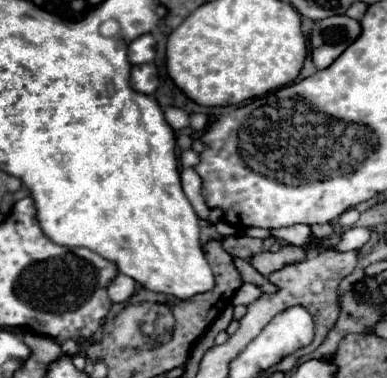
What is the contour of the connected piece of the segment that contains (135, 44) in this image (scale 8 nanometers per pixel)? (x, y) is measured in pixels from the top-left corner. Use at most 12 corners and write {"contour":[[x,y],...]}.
{"contour":[[153,35],[131,41],[127,57],[133,65],[155,59]]}

